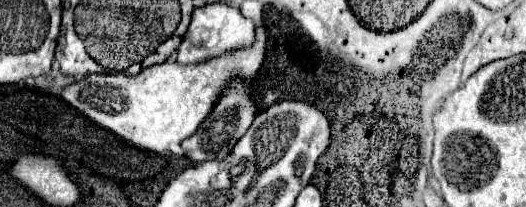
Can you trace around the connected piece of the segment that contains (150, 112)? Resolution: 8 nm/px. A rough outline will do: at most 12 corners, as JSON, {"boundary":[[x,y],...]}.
{"boundary":[[256,45],[200,65],[88,75],[62,97],[146,151],[208,117],[232,77],[256,77]]}

